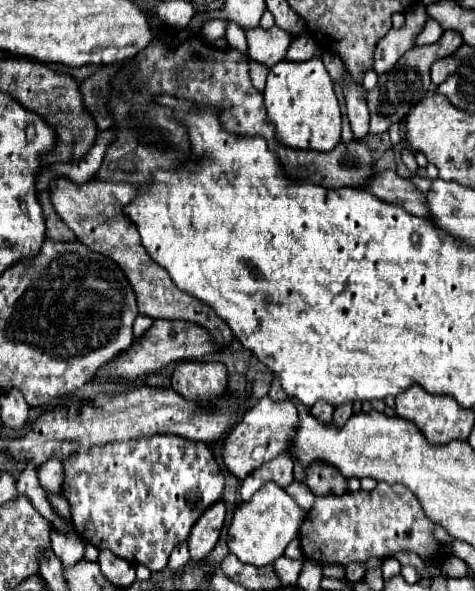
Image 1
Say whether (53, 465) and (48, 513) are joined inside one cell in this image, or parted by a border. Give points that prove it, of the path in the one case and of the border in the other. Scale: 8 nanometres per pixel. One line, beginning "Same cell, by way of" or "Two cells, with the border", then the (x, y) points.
Two cells, with the border (37, 466), (37, 477), (40, 478), (41, 485), (45, 488), (46, 492)

